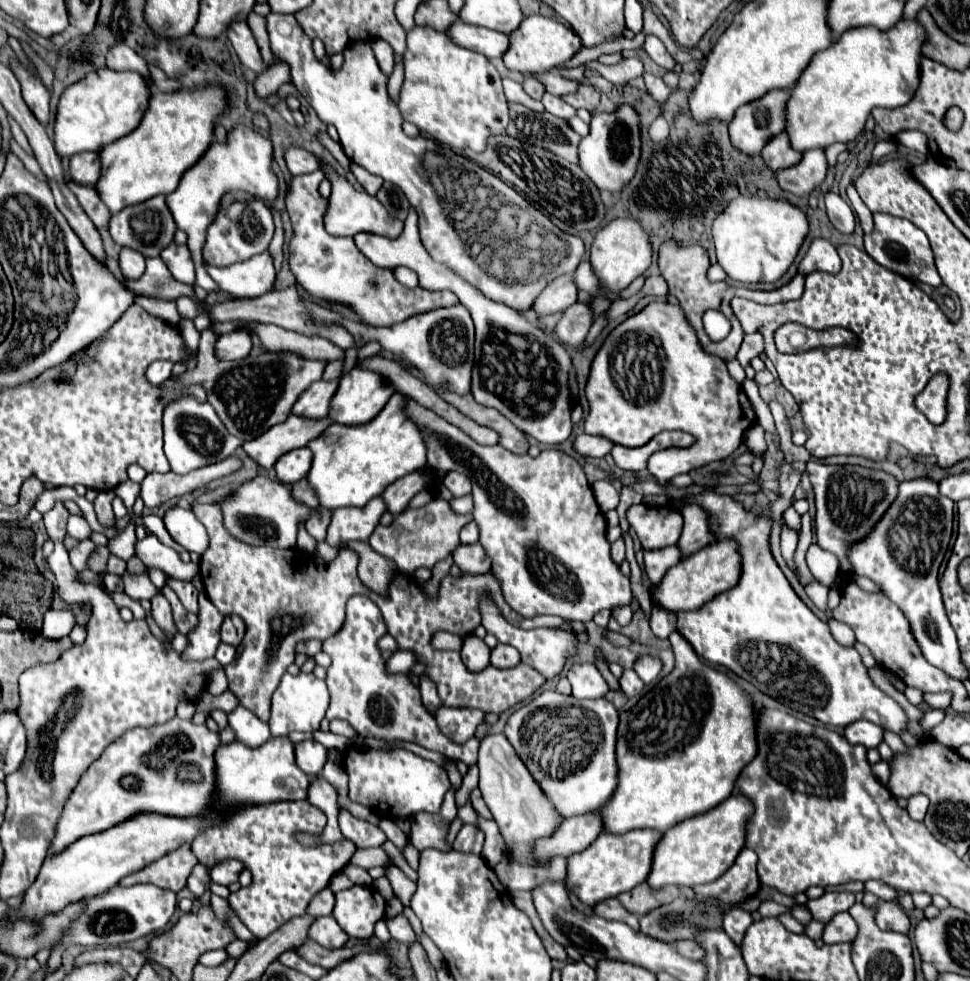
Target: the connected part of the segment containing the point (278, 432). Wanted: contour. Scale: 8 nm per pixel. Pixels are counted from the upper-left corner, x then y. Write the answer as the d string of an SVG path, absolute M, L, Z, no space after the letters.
M291 415L281 425L273 425L273 429L267 429L261 437L243 443L243 449L257 465L261 465L263 469L273 469L283 453L305 447L329 423L331 421L327 421L327 417L321 421L313 421Z

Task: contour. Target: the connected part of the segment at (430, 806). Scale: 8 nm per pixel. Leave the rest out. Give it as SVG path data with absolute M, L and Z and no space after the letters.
M351 745L345 753L345 771L349 773L349 799L369 807L375 815L389 819L411 818L415 813L439 812L445 793L450 788L443 767L423 759L407 749L359 749Z

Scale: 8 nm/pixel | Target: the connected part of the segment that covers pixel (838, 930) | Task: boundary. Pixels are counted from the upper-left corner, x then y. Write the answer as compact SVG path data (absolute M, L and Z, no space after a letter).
M843 911L843 913L837 913L833 917L833 921L829 921L825 925L825 933L823 933L823 941L825 943L845 943L845 941L853 941L855 935L857 935L857 923L855 919Z

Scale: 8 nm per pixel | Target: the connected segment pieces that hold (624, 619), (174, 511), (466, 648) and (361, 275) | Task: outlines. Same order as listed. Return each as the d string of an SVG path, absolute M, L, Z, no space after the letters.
M623 605L623 607L615 607L615 609L611 609L611 613L613 613L613 617L617 619L617 623L621 625L621 627L625 627L629 621L631 621L631 615L633 615L633 611L631 611L631 607L629 605Z
M175 505L165 513L163 521L165 521L169 535L179 545L183 545L187 551L201 555L207 549L209 537L205 533L205 527L197 521L197 517L191 509L183 509L183 507Z
M467 635L463 637L463 647L461 647L461 659L471 671L481 671L489 665L489 653L491 649L485 645L483 639L477 635Z
M313 171L307 175L293 177L293 185L287 193L287 213L293 221L293 239L291 239L291 271L295 273L297 283L315 299L339 301L355 309L365 323L375 327L389 327L401 323L415 313L427 313L441 307L457 305L457 297L449 291L429 291L423 287L409 289L401 285L391 269L373 265L353 243L353 237L335 237L327 233L323 215L327 213L329 201L321 197L319 183L325 179L325 173Z

